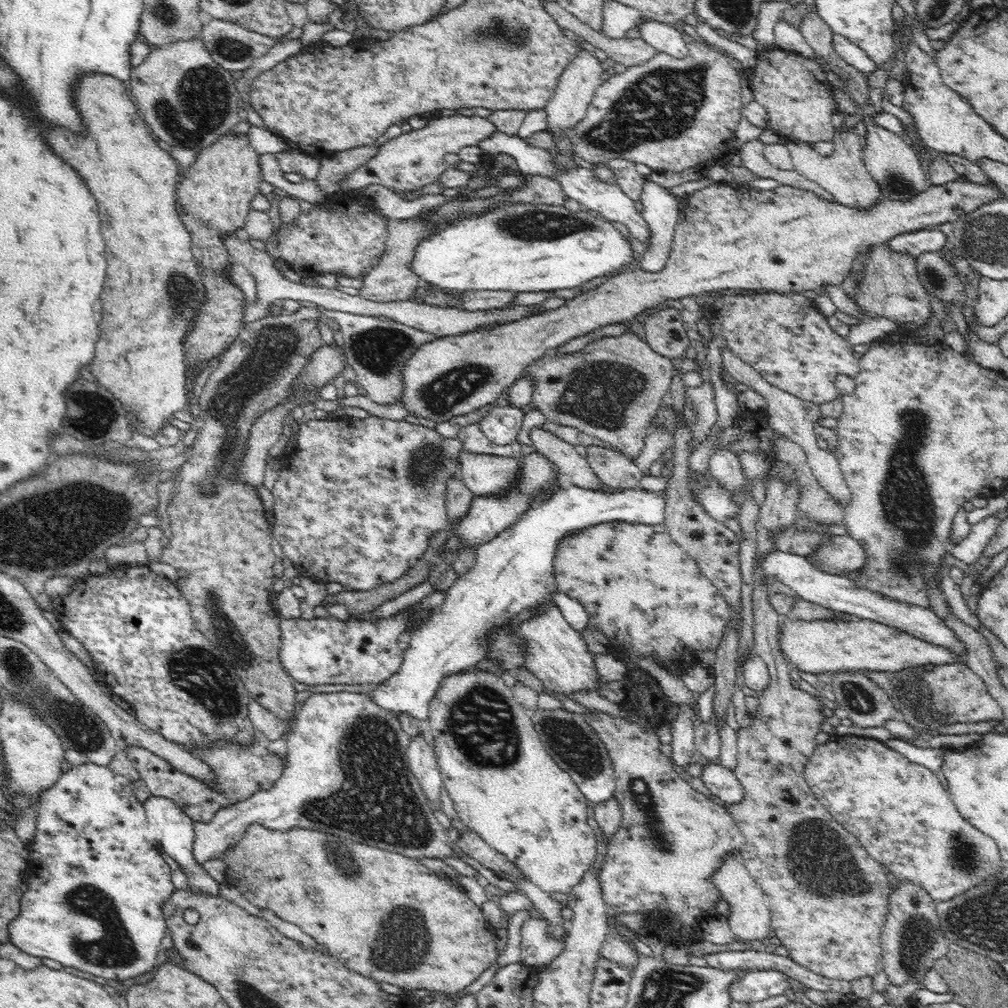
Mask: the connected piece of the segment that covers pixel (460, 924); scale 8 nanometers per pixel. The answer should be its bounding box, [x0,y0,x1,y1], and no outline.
[223,825,498,995]

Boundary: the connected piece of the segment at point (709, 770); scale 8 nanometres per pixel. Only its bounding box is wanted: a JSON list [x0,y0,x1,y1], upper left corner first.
[699,762,746,806]

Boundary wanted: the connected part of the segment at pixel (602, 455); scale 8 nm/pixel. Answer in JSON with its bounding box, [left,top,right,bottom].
[587,446,646,491]

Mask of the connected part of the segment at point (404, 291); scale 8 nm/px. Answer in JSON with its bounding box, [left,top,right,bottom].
[359,216,430,304]

